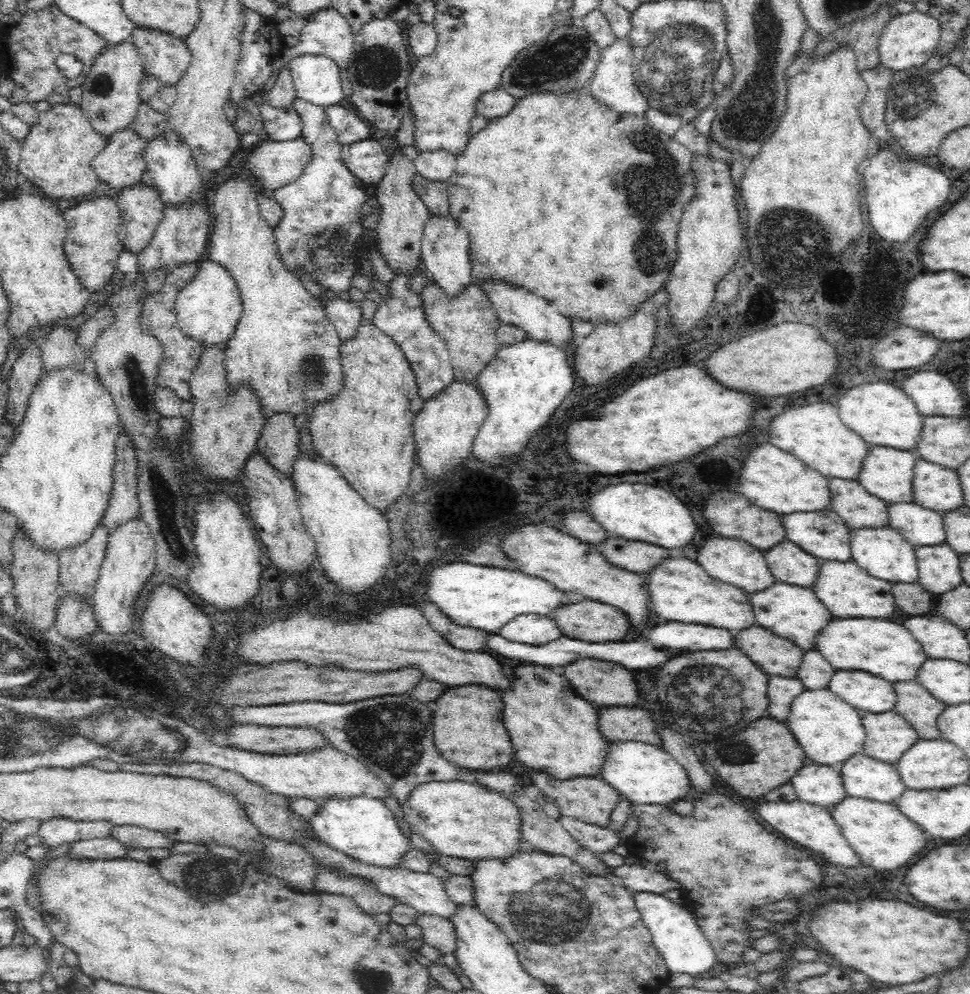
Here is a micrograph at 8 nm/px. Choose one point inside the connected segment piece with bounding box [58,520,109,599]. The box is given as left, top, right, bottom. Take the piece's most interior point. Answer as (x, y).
(78, 565)

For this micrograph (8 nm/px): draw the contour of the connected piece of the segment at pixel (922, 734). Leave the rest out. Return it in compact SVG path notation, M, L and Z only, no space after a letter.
M916 679L894 682L892 686L896 691L893 710L910 723L918 738L940 739L936 718L946 705L936 700Z

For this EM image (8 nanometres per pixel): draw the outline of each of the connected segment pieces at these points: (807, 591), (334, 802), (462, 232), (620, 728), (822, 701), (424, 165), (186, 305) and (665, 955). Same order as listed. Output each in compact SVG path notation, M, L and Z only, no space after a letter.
M775 581L764 590L748 594L748 603L754 610L755 623L778 637L787 638L803 650L812 650L812 640L833 618L828 609L816 598L812 588Z
M322 798L319 810L307 821L318 839L364 864L396 867L411 847L410 840L401 833L394 814L380 798Z
M430 214L424 222L421 238L421 260L436 284L452 298L464 286L471 284L471 264L468 256L469 234L451 214Z
M599 707L598 730L608 742L638 741L660 746L660 737L649 713L642 707Z
M830 689L802 690L796 698L792 698L788 718L784 722L802 747L809 762L837 768L852 754L862 751L865 730L858 710L844 702L844 699Z
M440 148L440 150L418 151L418 156L413 162L417 174L438 182L450 178L457 167L457 155Z
M210 259L198 266L194 278L180 290L175 302L177 325L184 335L192 336L204 347L228 343L235 332L243 310L239 290L231 274L218 262Z
M633 893L632 898L638 912L642 914L644 925L651 934L652 944L671 973L680 972L680 974L702 977L709 975L719 966L708 939L698 928L691 912L684 909L684 905L673 903L668 897L653 893Z

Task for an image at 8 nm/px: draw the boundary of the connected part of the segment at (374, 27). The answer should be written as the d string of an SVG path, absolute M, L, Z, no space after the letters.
M389 16L372 19L363 24L355 35L351 57L347 64L349 82L352 83L350 104L356 107L364 118L373 123L380 131L391 136L403 115L410 109L407 97L407 82L411 73L406 40L398 22Z

